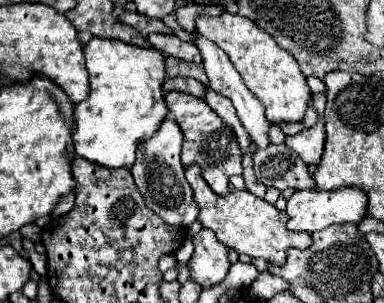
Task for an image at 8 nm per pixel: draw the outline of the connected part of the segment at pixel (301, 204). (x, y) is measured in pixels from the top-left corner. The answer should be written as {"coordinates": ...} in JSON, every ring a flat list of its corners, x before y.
{"coordinates":[[344,187,344,189,336,189,336,191,320,191,320,189,296,191,288,199,288,207,286,207,288,227,292,231,314,233,314,231,320,231,334,223,360,223,366,217,366,205,368,205,368,197,364,195,364,191,360,191,356,187,354,189]]}

